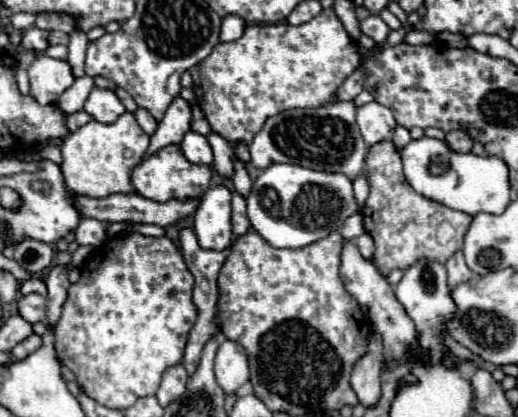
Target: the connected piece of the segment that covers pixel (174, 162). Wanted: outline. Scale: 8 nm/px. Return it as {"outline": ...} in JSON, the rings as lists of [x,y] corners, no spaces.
{"outline":[[[179,145],[163,147],[151,157],[143,159],[131,173],[131,183],[135,191],[151,201],[169,201],[169,199],[187,199],[187,197],[201,197],[209,189],[211,181],[211,167],[195,165],[185,159]]]}

